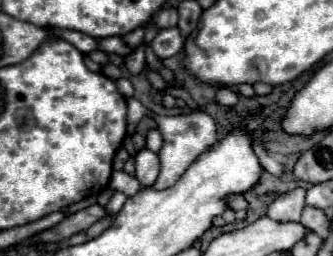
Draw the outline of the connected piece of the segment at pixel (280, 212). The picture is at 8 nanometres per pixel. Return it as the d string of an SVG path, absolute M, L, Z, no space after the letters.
M295 188L279 198L273 200L273 204L269 206L269 214L273 220L299 220L301 212L305 208L305 196L307 190L305 188Z

